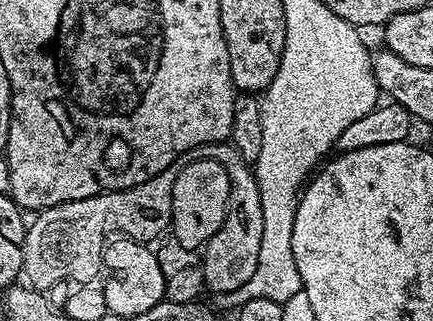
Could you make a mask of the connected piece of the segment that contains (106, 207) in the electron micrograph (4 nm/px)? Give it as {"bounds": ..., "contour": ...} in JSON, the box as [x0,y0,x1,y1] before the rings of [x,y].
{"bounds":[23,168,178,292],"contour":[[[170,168],[165,170],[159,176],[155,176],[151,180],[147,180],[143,184],[135,184],[132,190],[111,190],[103,194],[96,194],[93,198],[84,198],[83,200],[71,200],[70,202],[64,202],[58,206],[52,206],[46,210],[40,211],[36,215],[37,218],[34,222],[30,221],[28,223],[25,232],[25,269],[23,271],[23,278],[28,285],[32,286],[34,290],[40,290],[42,292],[49,292],[52,286],[57,286],[61,281],[73,282],[71,284],[89,284],[94,281],[93,277],[97,274],[97,268],[99,269],[99,263],[102,261],[102,249],[107,242],[107,235],[105,233],[108,230],[117,230],[118,235],[124,236],[126,238],[137,239],[138,242],[142,243],[152,243],[152,238],[157,238],[161,233],[168,231],[170,229],[170,222],[172,220],[172,186],[173,182],[177,178],[178,171],[176,169]]]}

